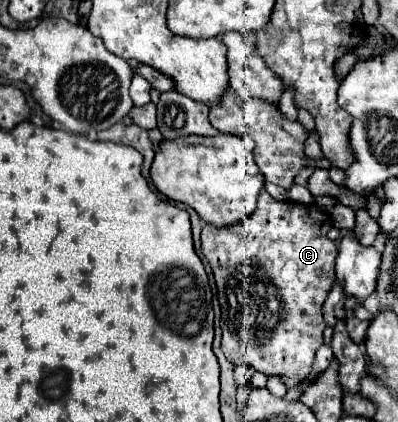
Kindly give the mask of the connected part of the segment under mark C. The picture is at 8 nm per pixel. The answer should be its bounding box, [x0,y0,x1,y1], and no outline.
[202,191,338,387]

